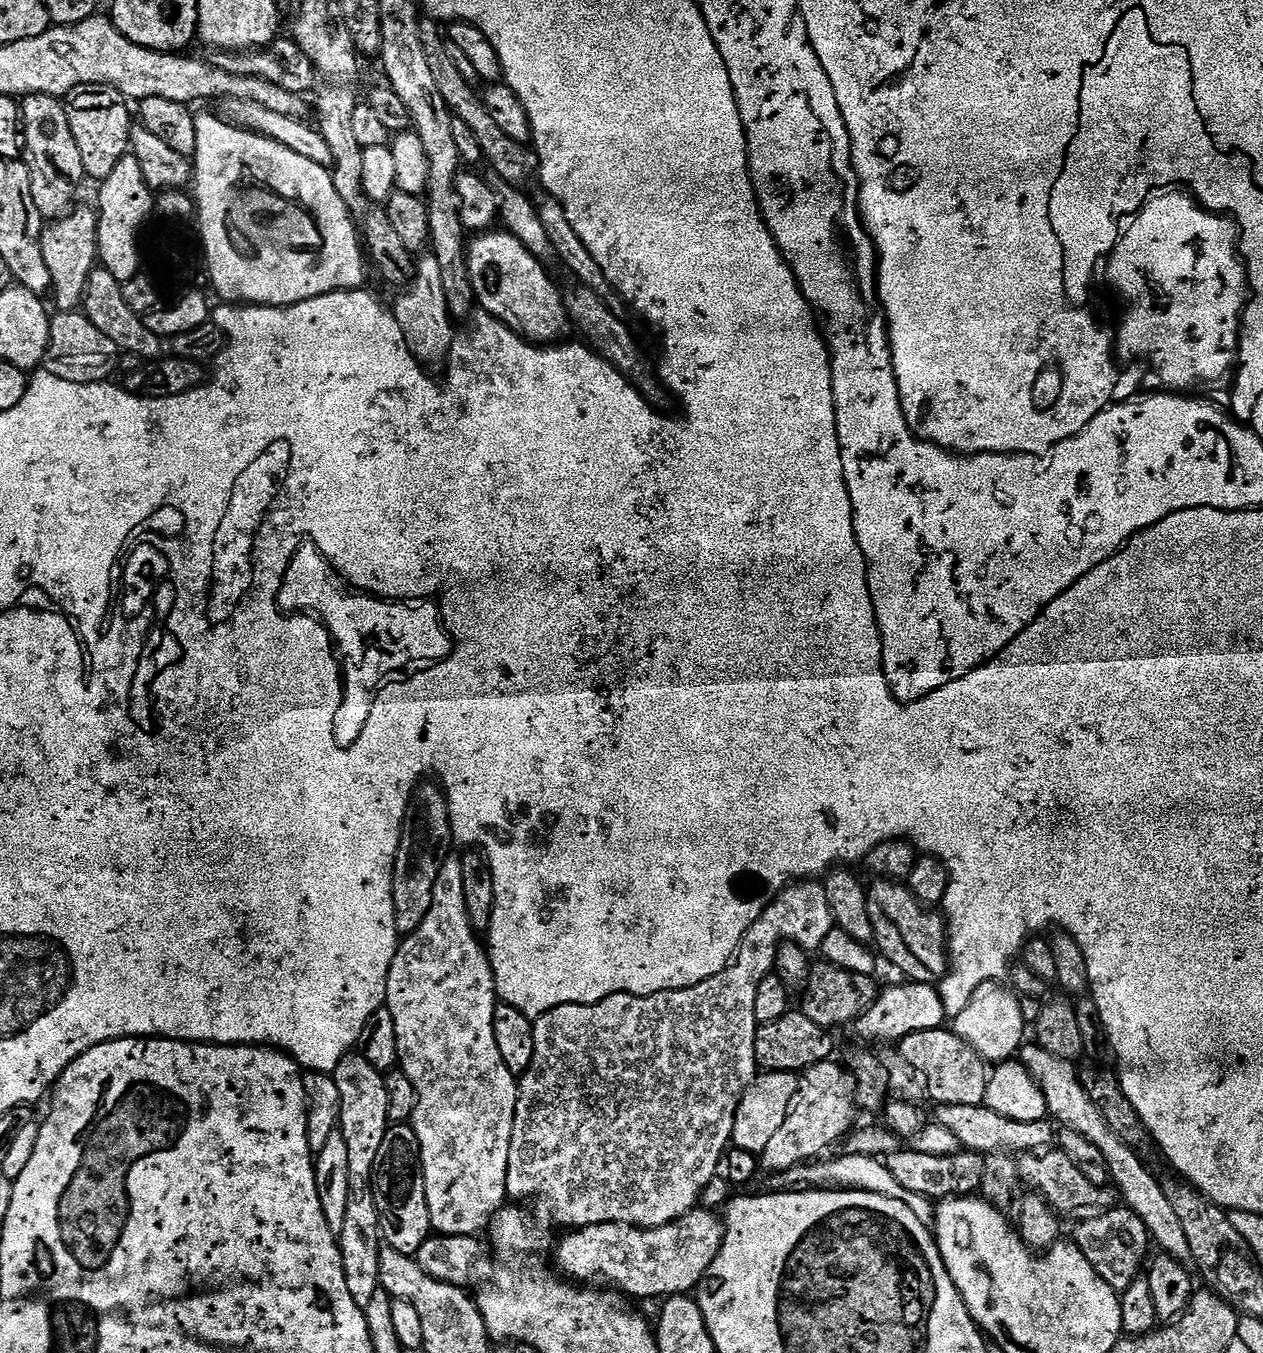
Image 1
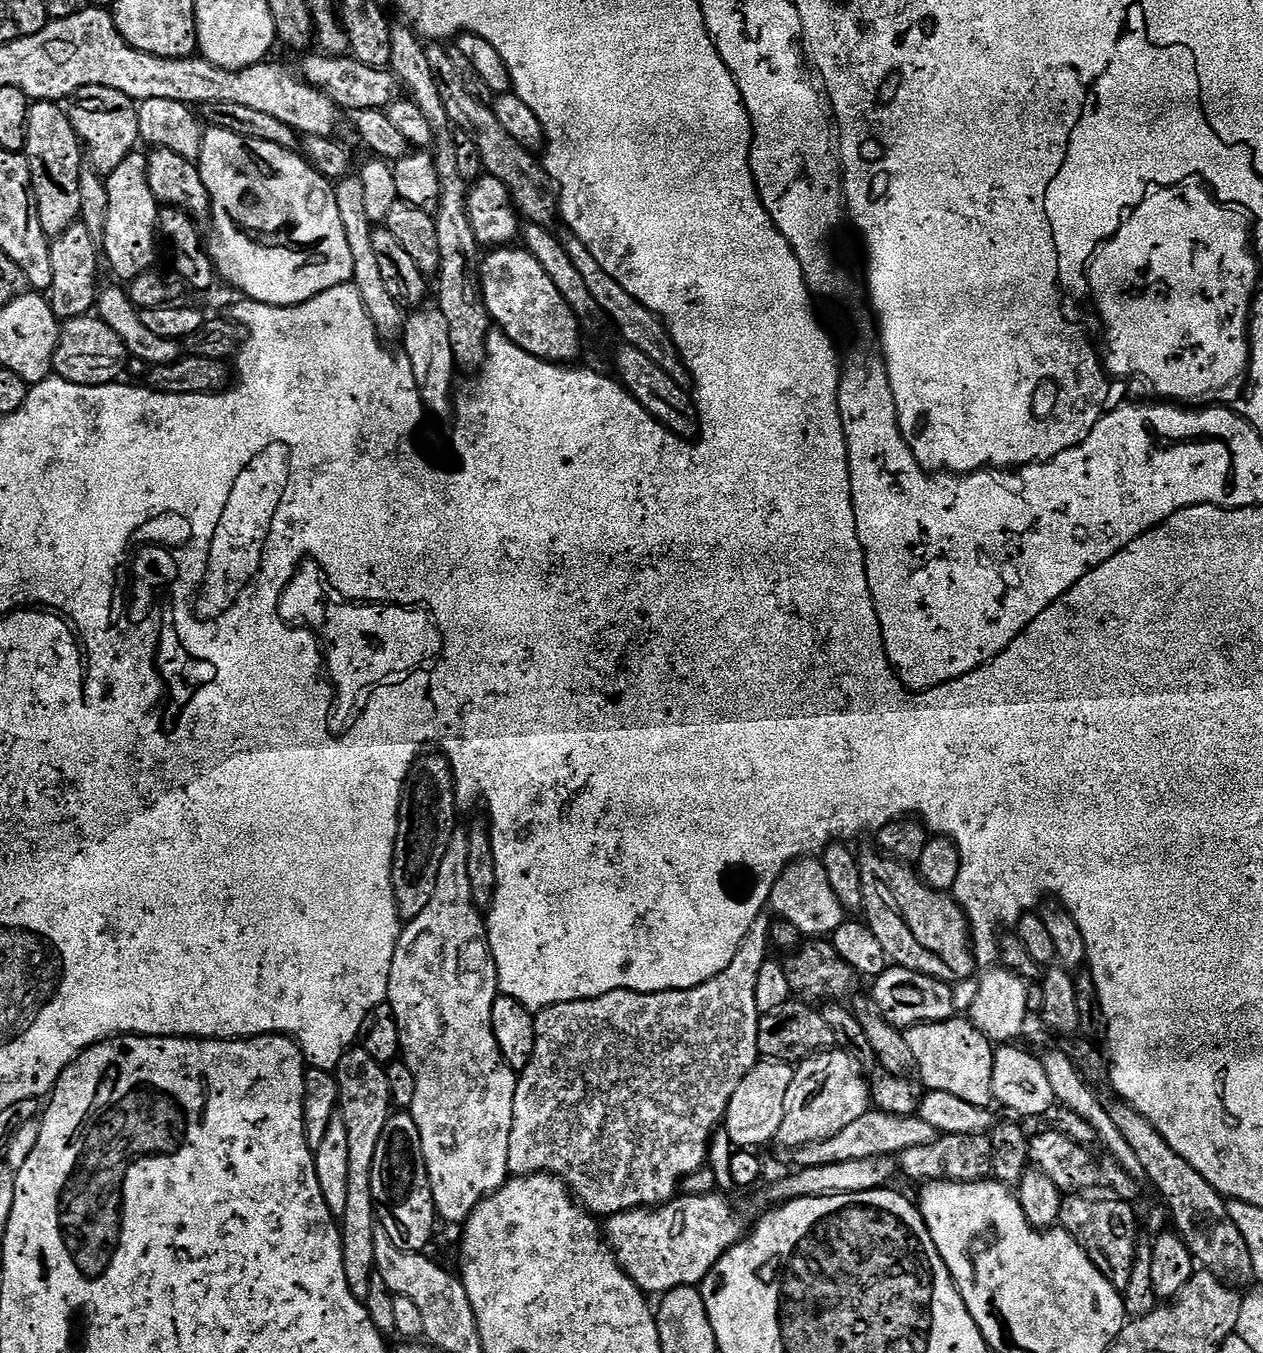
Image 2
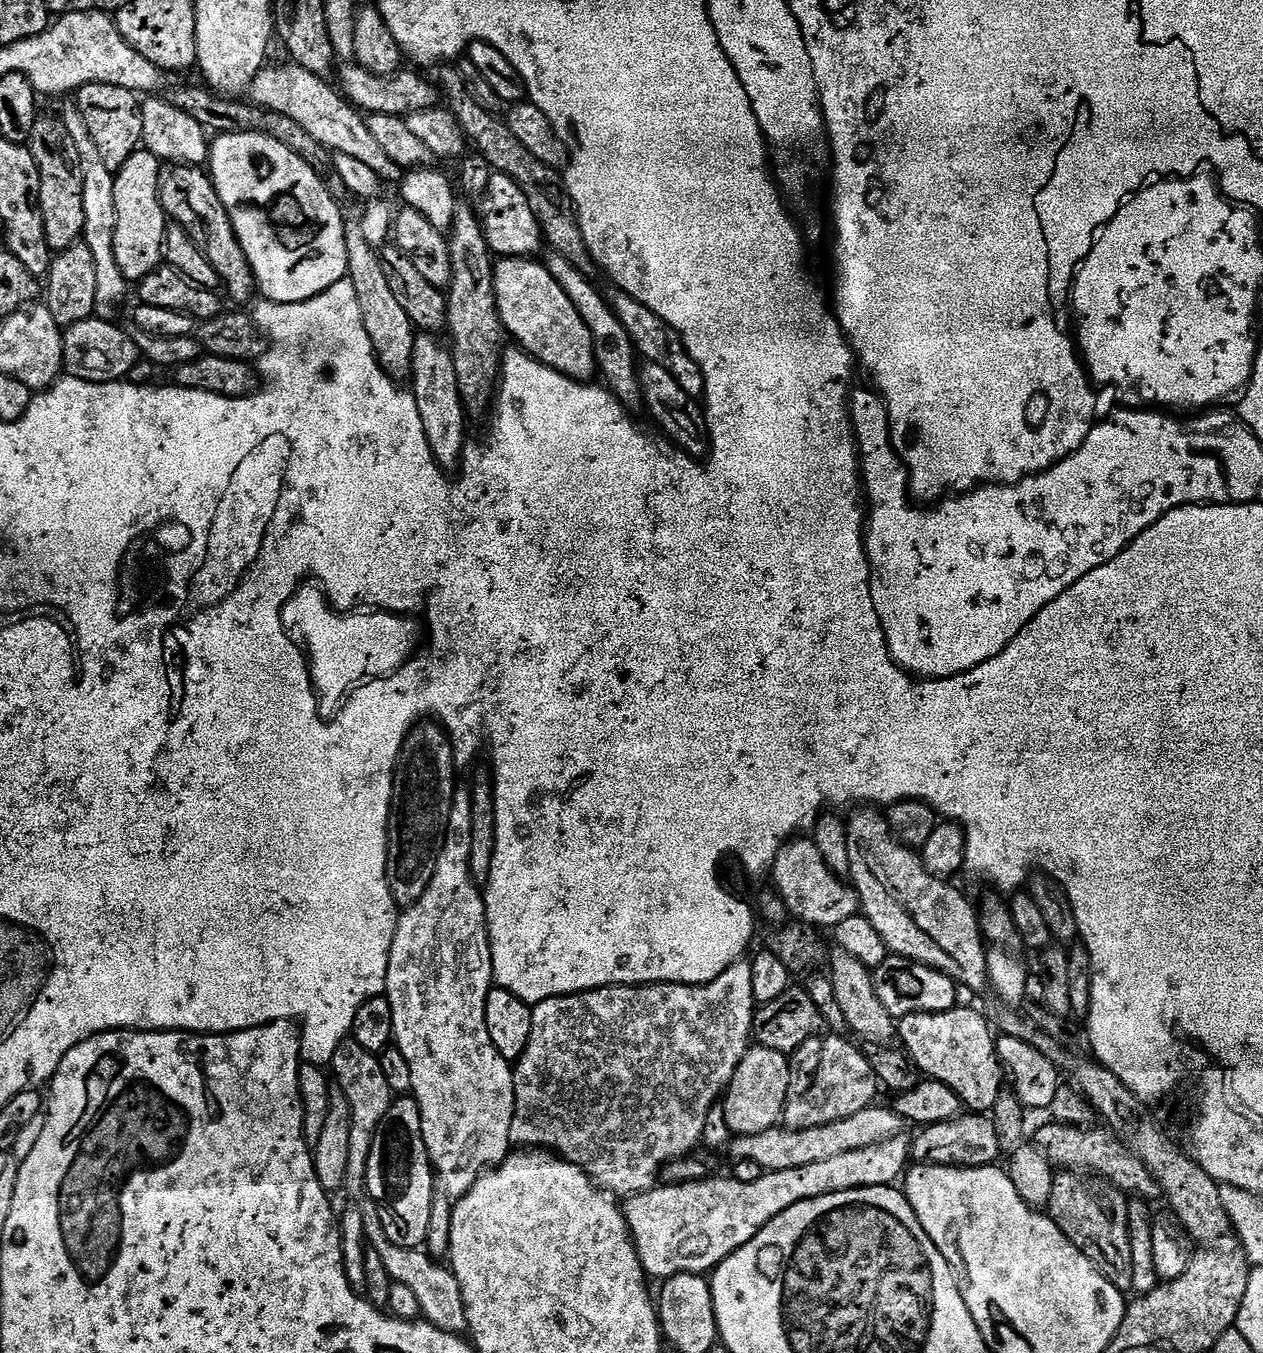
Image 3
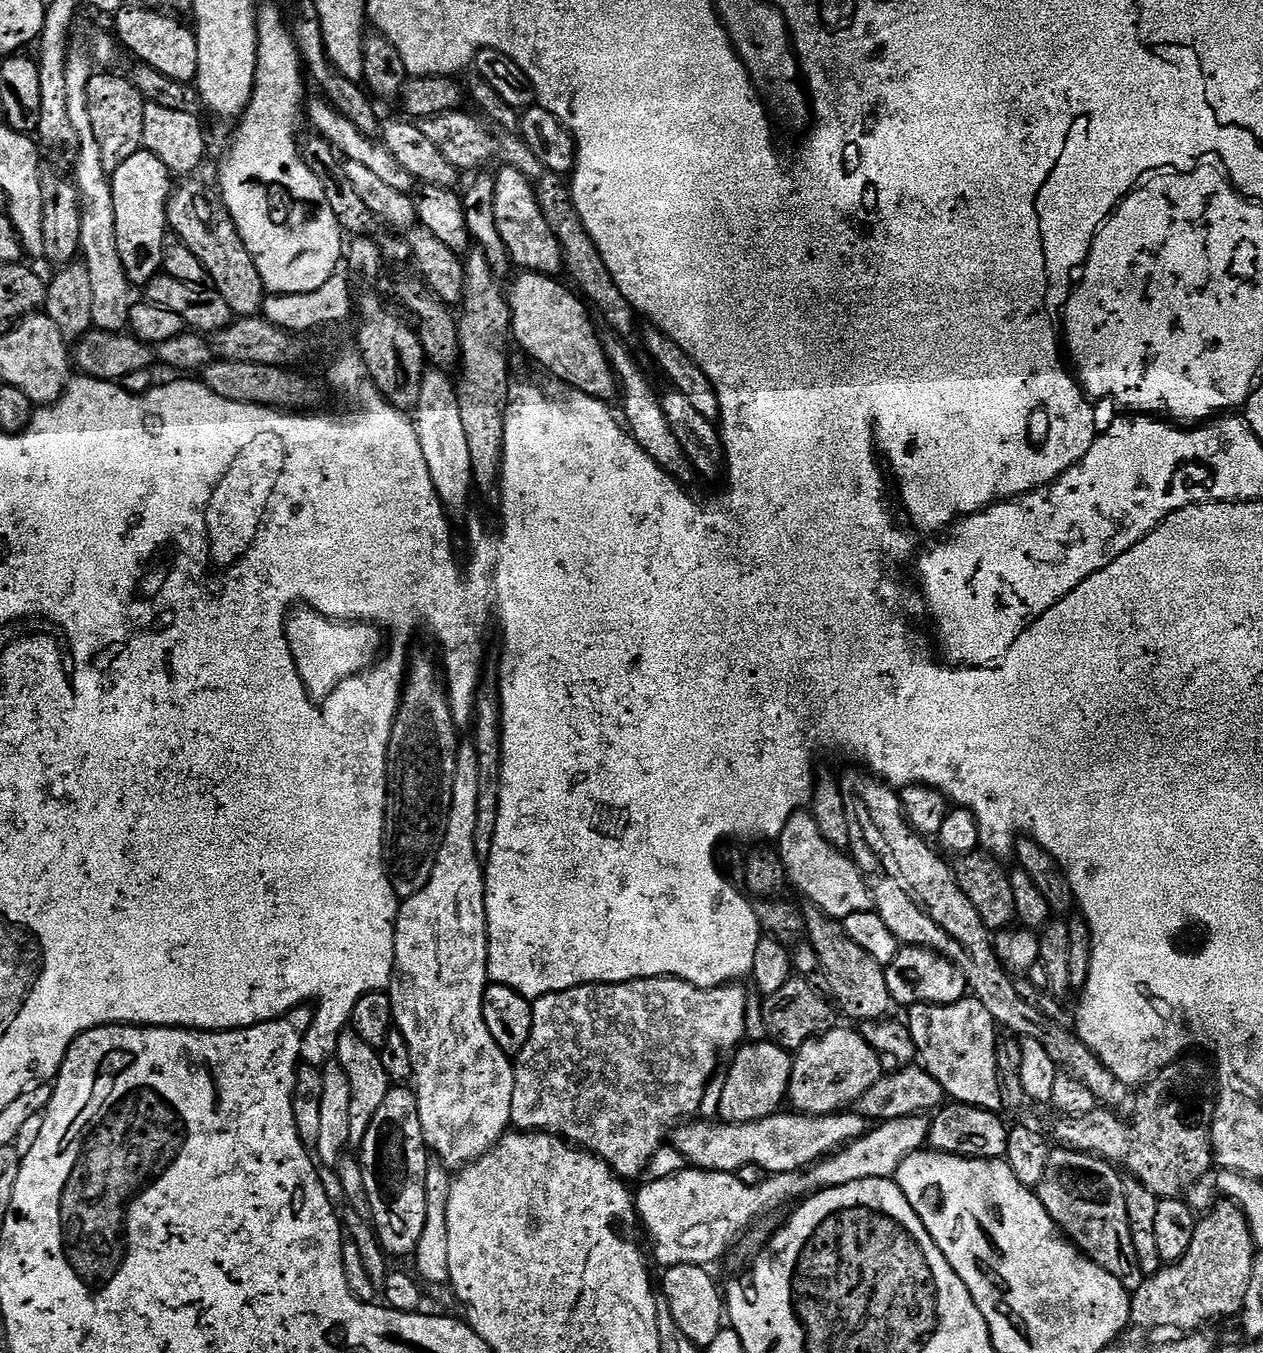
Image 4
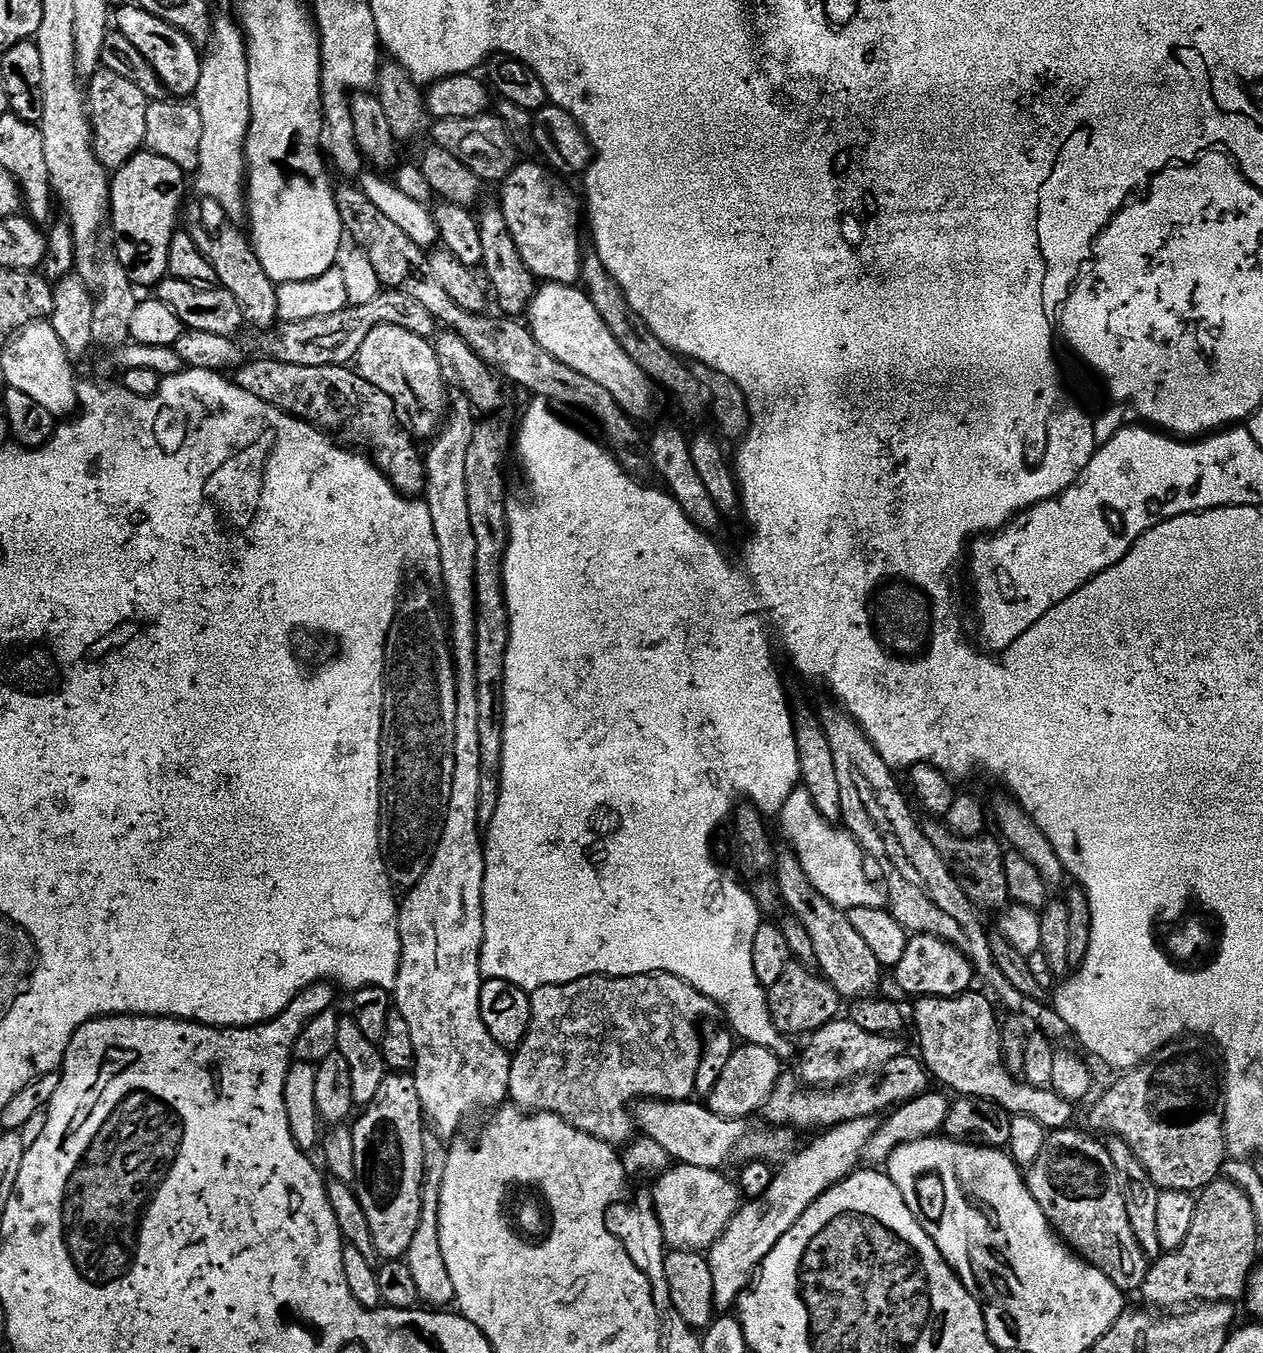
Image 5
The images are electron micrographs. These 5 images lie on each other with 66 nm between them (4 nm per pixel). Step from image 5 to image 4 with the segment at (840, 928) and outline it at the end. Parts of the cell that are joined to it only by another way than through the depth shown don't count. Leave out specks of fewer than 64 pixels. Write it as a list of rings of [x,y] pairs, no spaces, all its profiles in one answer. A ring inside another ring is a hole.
[[[809,911],[806,916],[806,940],[814,946],[818,959],[822,961],[822,970],[826,970],[828,992],[834,1001],[835,1007],[844,1012],[852,1022],[867,1022],[883,1020],[889,1015],[888,1011],[894,1008],[890,990],[887,989],[885,965],[874,962],[850,934],[846,934],[843,923],[825,916],[823,912]]]

